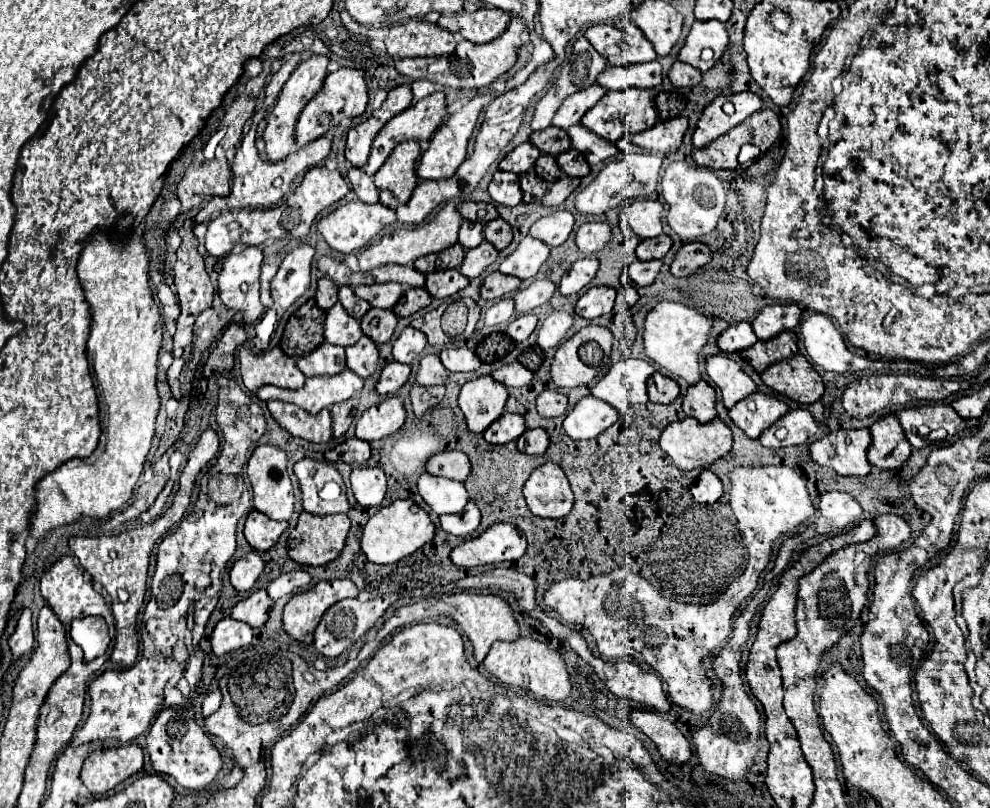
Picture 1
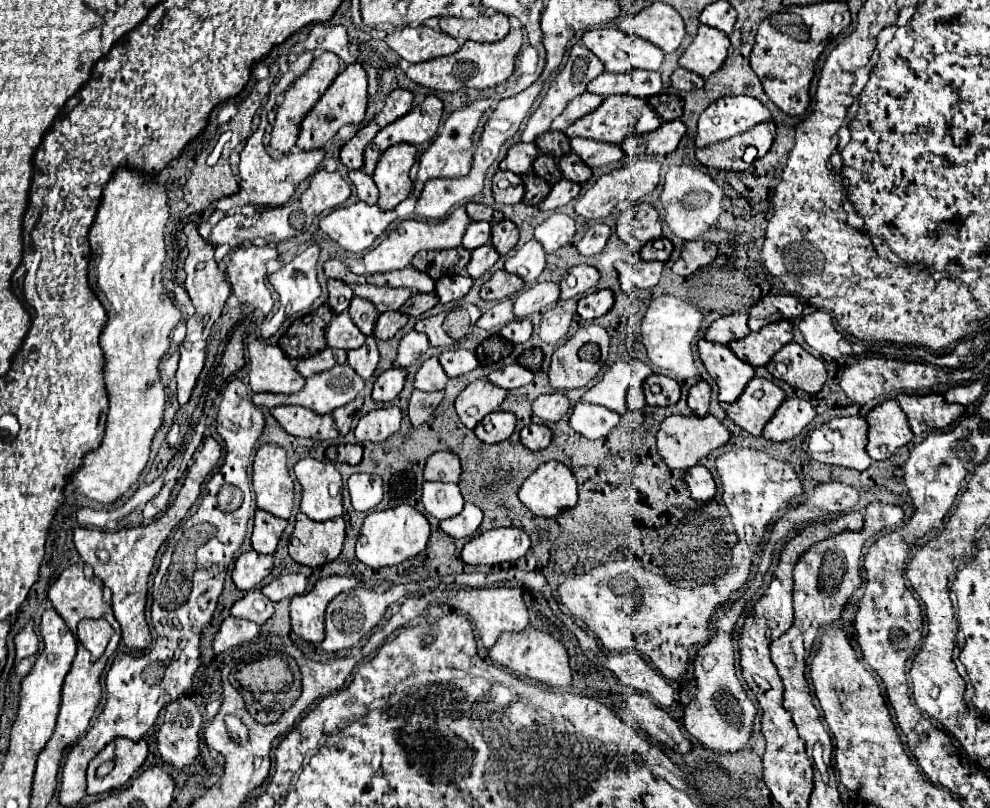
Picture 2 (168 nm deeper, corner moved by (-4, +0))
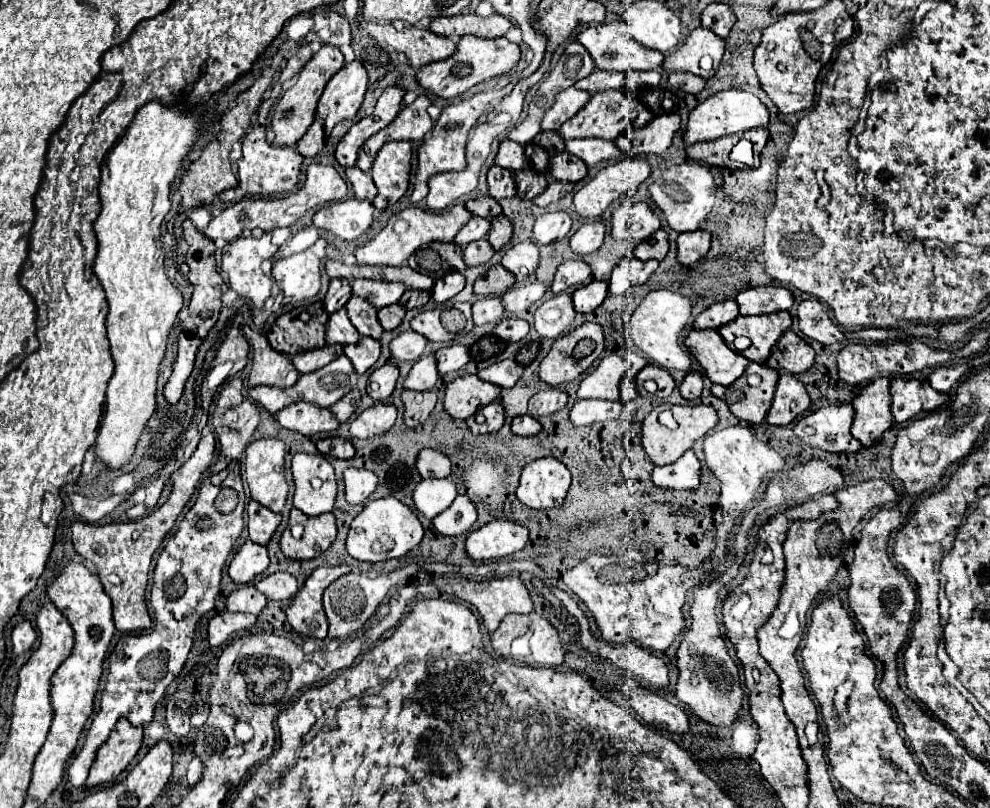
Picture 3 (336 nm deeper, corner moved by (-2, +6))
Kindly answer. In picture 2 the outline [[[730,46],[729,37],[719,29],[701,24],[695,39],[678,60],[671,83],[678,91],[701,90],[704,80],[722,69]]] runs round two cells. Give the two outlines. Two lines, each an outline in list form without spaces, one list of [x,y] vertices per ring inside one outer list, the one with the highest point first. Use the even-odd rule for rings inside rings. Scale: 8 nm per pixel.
[[[701,24],[695,39],[678,60],[678,67],[706,80],[722,69],[730,46],[729,37],[719,29]]]
[[[682,67],[675,69],[674,73],[671,75],[671,83],[674,89],[678,91],[694,91],[701,90],[704,86],[704,79],[699,77],[699,75],[692,73],[692,71],[687,71]]]

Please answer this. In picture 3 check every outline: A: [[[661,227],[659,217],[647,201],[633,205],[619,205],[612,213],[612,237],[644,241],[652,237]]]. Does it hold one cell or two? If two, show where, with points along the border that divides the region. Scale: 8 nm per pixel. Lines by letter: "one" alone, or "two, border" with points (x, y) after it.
A: one

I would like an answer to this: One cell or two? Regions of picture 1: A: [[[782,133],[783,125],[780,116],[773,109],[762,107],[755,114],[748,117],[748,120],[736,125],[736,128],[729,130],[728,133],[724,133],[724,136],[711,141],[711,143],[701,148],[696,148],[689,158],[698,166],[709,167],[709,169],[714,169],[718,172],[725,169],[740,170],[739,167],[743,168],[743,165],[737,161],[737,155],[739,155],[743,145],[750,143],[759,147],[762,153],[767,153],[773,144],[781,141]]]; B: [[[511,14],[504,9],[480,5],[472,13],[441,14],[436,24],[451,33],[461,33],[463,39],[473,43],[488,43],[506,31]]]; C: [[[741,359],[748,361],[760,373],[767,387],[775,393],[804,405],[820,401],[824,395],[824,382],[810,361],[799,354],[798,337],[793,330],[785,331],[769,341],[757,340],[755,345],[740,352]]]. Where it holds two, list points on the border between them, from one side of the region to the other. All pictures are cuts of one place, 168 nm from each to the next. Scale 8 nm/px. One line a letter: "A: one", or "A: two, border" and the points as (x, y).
A: one
B: one
C: two, border (798, 354), (779, 360), (760, 373)

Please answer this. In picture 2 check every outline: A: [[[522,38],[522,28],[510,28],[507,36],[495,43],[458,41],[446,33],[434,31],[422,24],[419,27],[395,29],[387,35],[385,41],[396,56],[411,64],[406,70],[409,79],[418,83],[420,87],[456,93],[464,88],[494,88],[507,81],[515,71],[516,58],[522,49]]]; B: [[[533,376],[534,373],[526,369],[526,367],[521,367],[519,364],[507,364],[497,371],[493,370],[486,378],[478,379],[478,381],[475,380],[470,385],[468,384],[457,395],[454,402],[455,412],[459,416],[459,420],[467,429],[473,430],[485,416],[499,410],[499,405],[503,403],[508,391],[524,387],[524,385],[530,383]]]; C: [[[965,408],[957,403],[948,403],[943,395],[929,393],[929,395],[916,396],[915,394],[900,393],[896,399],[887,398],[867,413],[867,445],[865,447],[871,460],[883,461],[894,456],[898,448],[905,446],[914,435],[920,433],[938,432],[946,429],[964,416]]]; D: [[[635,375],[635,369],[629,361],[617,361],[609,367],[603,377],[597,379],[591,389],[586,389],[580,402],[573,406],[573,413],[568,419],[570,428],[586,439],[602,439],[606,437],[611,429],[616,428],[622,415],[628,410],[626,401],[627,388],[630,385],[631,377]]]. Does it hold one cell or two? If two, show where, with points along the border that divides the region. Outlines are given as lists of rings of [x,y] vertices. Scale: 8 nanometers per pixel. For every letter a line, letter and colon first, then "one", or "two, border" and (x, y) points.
A: two, border (461, 41), (455, 52), (411, 65)
B: two, border (486, 377), (496, 384), (507, 391)
C: two, border (896, 399), (906, 417), (908, 427), (914, 434)
D: two, border (580, 402), (591, 402), (605, 406), (620, 416)

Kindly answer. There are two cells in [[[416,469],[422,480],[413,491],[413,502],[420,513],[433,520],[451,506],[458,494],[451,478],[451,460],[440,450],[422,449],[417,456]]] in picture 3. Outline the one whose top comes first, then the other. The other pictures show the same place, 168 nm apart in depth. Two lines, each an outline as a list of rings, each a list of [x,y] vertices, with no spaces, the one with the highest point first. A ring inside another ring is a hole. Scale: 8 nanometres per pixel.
[[[422,449],[418,453],[416,469],[422,479],[450,478],[452,476],[452,464],[449,456],[440,450]]]
[[[451,477],[422,479],[413,491],[413,502],[420,513],[433,520],[451,506],[457,494]]]

